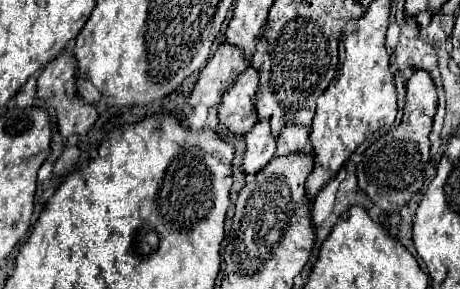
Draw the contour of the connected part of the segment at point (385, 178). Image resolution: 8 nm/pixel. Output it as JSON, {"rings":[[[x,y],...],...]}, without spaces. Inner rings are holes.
{"rings":[[[416,70],[408,78],[406,106],[404,106],[404,116],[402,116],[400,126],[380,136],[376,142],[372,142],[356,168],[360,190],[366,192],[370,200],[384,214],[400,212],[400,208],[406,206],[408,200],[424,184],[424,172],[430,162],[428,134],[432,130],[436,106],[438,106],[438,96],[436,96],[436,86],[434,86],[432,76],[426,70]]]}

